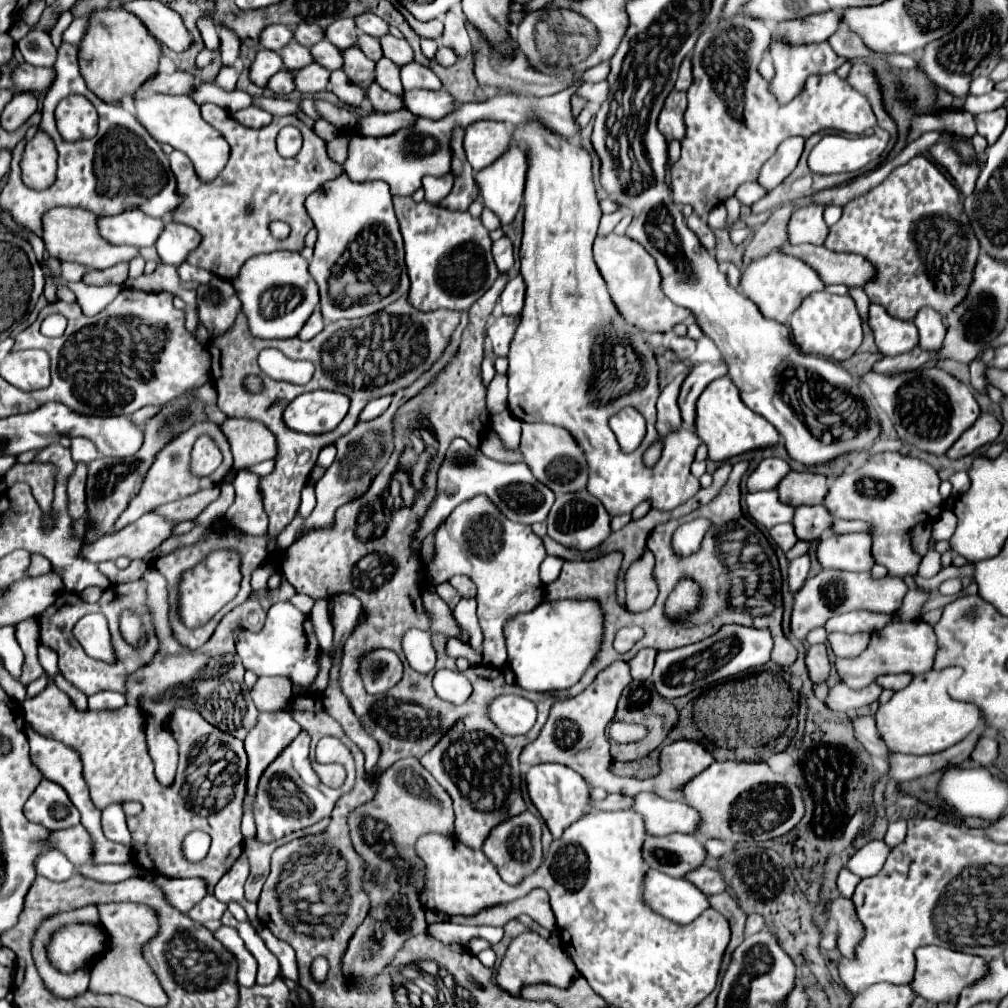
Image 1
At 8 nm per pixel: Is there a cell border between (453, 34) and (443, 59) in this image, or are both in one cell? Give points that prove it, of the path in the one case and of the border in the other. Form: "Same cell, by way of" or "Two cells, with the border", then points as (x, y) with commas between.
Two cells, with the border (440, 44), (453, 49), (453, 51), (455, 51), (456, 53), (458, 60)

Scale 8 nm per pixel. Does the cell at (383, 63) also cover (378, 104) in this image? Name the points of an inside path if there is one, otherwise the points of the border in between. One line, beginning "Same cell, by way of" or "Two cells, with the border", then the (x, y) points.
Two cells, with the border (375, 81), (376, 84), (378, 84), (378, 86), (381, 86), (384, 90), (387, 90), (388, 92), (391, 92), (395, 95), (401, 95)

